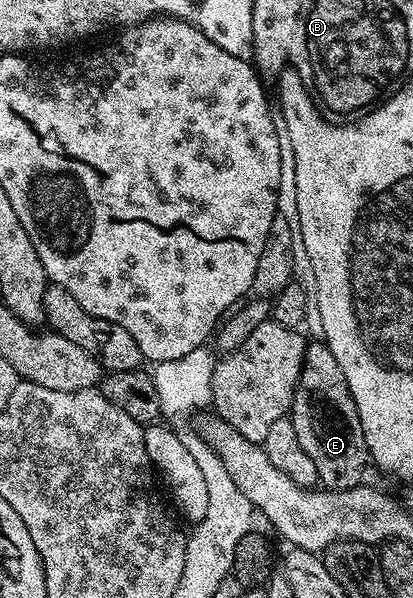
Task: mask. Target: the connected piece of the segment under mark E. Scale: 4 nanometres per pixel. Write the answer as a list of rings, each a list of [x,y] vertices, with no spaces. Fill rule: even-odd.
[[[323,342],[306,343],[291,419],[295,438],[299,438],[299,446],[307,453],[307,458],[315,462],[318,481],[326,489],[355,488],[362,483],[369,451],[359,422],[359,410],[355,410],[355,398],[351,398],[347,378],[343,378],[335,354],[331,354]]]

